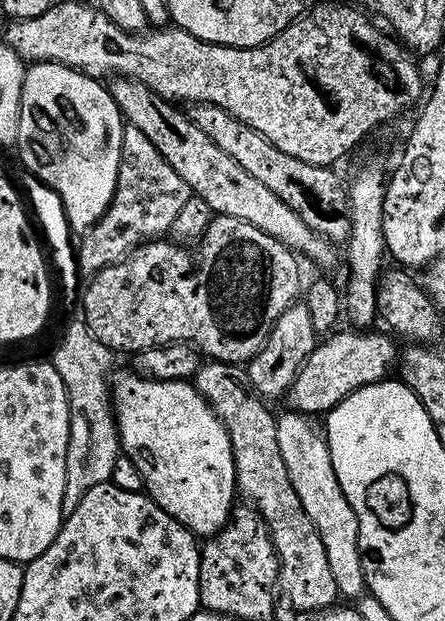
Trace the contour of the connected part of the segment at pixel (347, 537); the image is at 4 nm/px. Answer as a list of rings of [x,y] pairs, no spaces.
[[[289,415],[280,420],[284,466],[288,466],[288,474],[292,478],[292,486],[300,498],[302,508],[324,542],[324,550],[328,554],[328,566],[338,584],[339,593],[343,597],[358,596],[364,592],[362,555],[358,545],[360,538],[358,515],[340,486],[340,478],[336,478],[336,470],[332,466],[332,454],[326,445],[325,435],[319,429],[318,432],[314,429],[315,421],[309,415]]]

